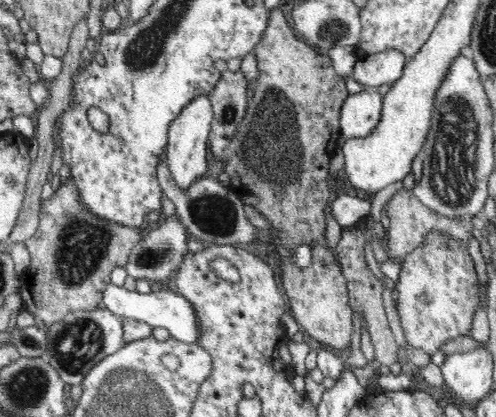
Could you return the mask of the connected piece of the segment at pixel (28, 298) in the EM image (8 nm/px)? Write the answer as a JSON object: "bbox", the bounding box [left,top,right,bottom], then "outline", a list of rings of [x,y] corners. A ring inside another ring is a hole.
{"bbox":[20,180,142,330],"outline":[[[74,180],[70,182],[68,188],[60,186],[54,198],[50,198],[48,202],[42,202],[40,232],[26,242],[32,254],[32,266],[30,266],[30,272],[24,276],[24,288],[20,290],[20,294],[24,294],[26,312],[34,316],[34,320],[38,322],[38,328],[48,330],[52,324],[62,322],[70,314],[100,310],[100,304],[104,302],[104,292],[112,282],[112,272],[116,268],[122,268],[122,270],[126,268],[128,256],[140,246],[140,242],[142,242],[142,236],[136,230],[116,226],[92,216],[80,204],[80,196]]]}

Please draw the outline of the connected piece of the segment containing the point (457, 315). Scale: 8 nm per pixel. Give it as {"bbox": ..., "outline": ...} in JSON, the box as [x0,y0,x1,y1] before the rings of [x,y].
{"bbox":[398,232,480,356],"outline":[[[438,232],[424,238],[424,246],[406,256],[404,272],[398,282],[400,322],[406,342],[412,350],[422,350],[430,356],[444,352],[448,342],[472,338],[474,318],[480,310],[480,284],[472,258],[464,242],[444,238]]]}

